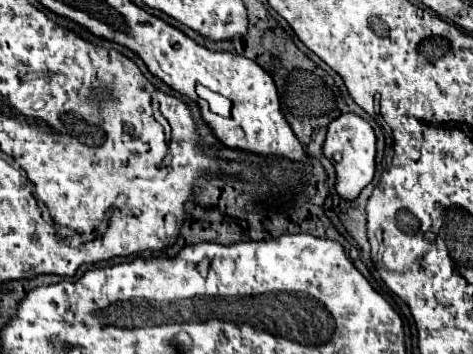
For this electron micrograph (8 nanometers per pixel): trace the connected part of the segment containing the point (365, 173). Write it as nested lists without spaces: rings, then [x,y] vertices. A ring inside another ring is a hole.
[[[344,113],[328,125],[324,155],[336,167],[336,191],[344,199],[356,199],[376,173],[376,135],[370,123],[354,113]]]

